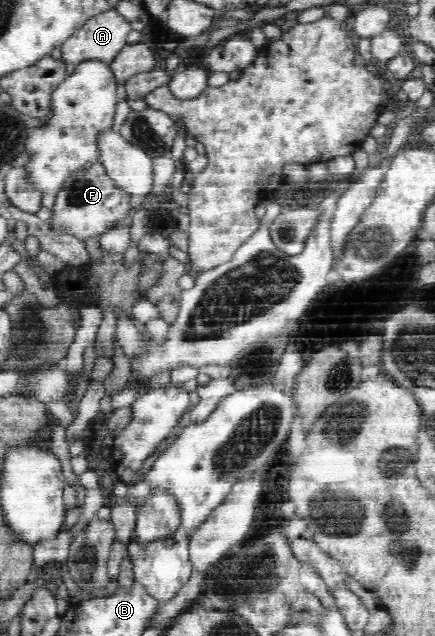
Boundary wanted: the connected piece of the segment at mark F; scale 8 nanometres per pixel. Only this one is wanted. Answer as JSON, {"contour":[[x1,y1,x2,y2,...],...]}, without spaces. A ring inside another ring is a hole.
{"contour":[[98,159,92,160,86,166,70,172,62,181,54,206,53,229,60,233,69,232,81,240,97,236,126,213,130,199,132,196,116,185,103,164]]}

